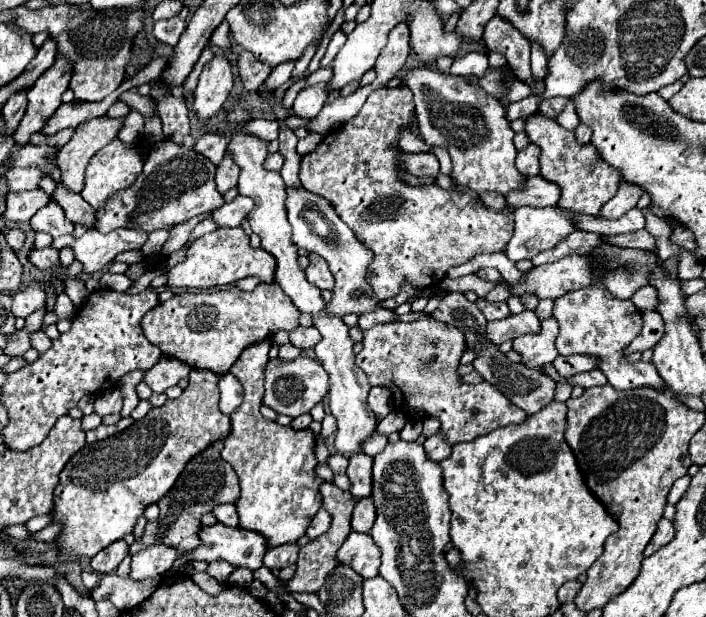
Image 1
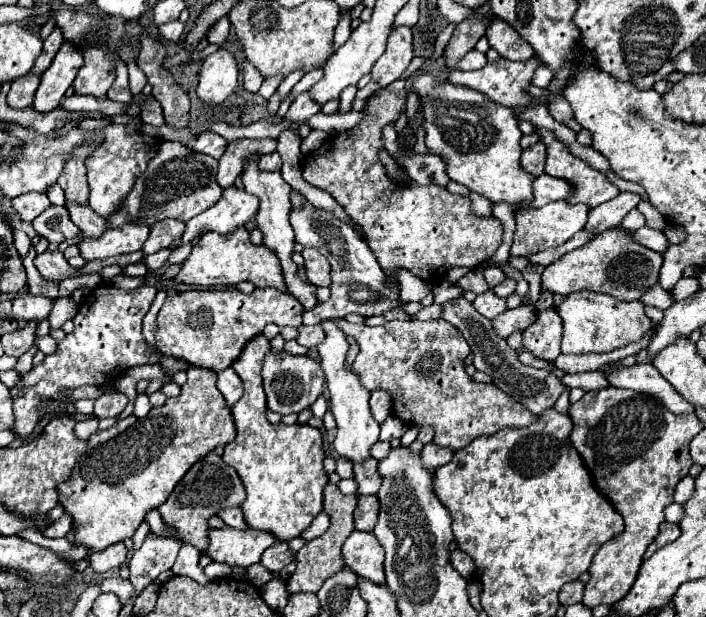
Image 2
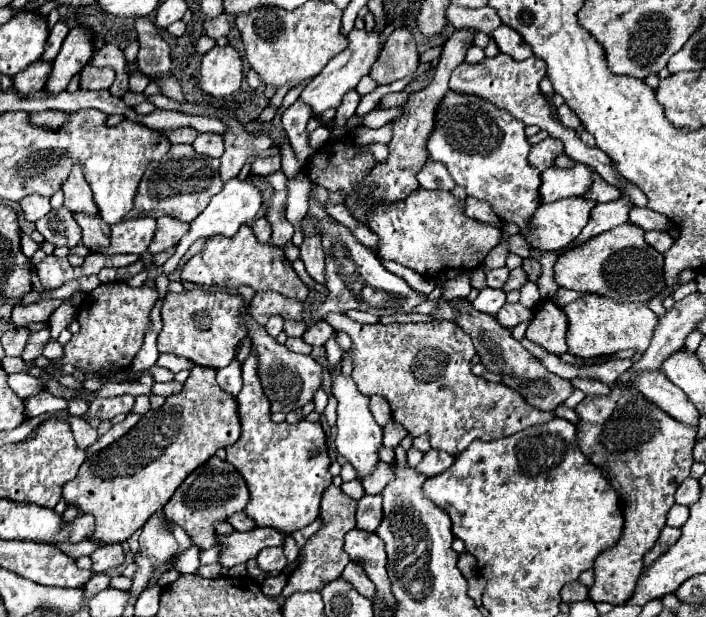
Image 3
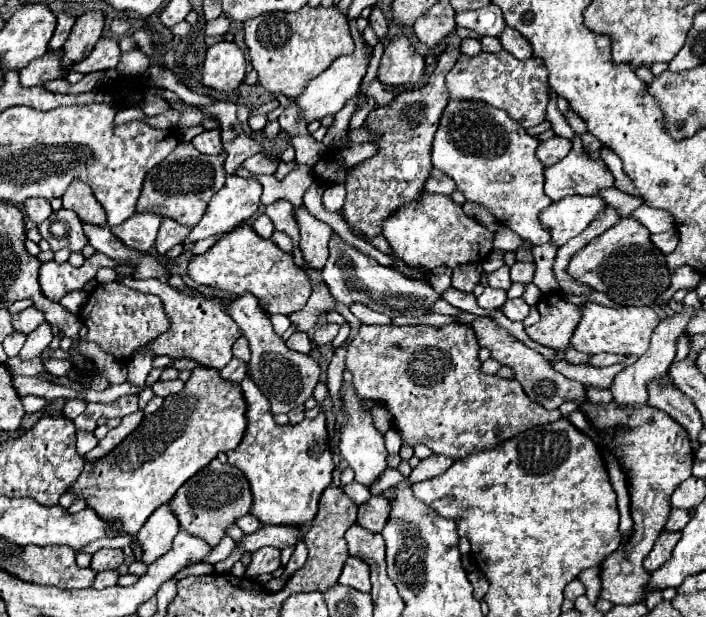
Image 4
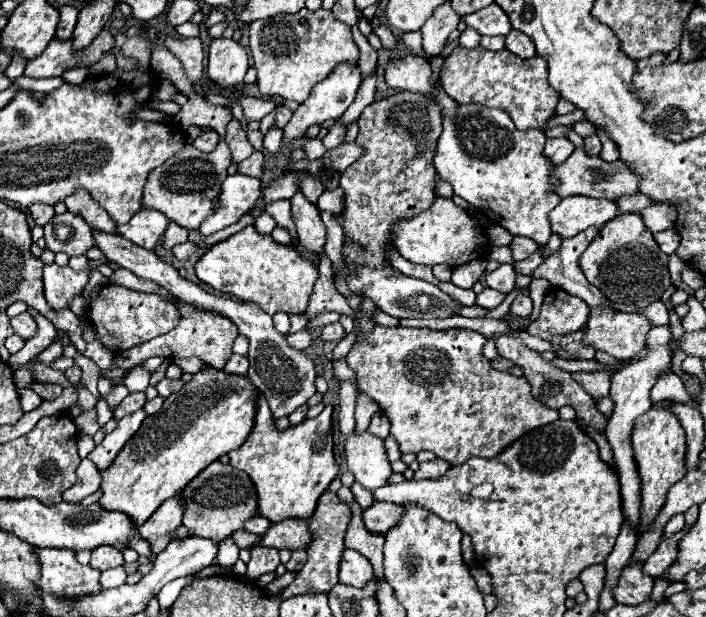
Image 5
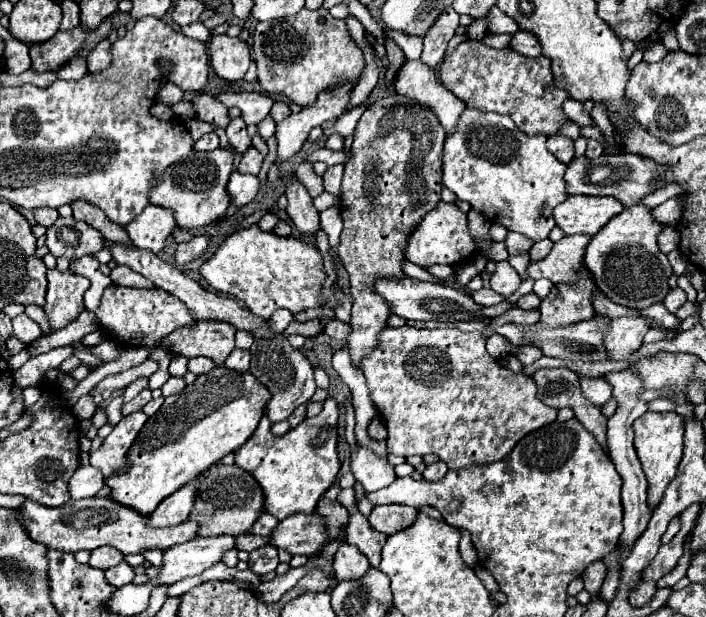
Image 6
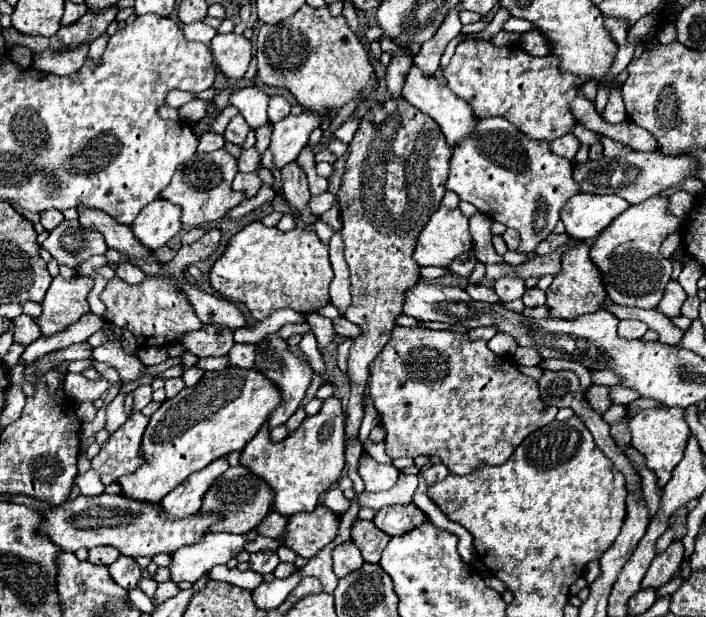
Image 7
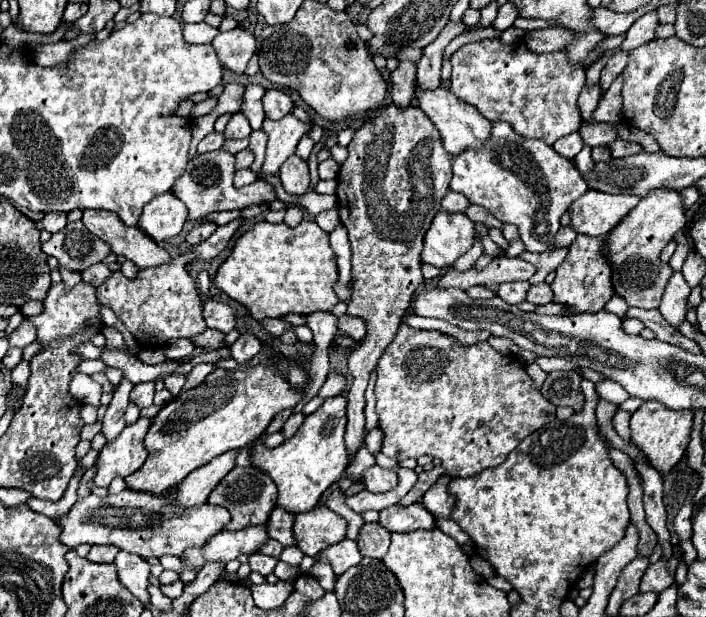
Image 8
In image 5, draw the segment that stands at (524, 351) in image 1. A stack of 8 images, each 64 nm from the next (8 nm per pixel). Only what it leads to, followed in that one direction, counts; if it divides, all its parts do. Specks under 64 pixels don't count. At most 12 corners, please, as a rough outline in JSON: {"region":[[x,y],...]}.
{"region":[[552,290],[526,332],[542,340],[584,326],[588,304]]}

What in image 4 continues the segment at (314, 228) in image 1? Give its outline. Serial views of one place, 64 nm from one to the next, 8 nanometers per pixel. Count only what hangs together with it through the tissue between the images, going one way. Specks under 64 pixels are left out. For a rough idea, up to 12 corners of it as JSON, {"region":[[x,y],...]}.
{"region":[[344,242],[322,270],[332,298],[390,318],[422,316],[440,298],[422,280]]}

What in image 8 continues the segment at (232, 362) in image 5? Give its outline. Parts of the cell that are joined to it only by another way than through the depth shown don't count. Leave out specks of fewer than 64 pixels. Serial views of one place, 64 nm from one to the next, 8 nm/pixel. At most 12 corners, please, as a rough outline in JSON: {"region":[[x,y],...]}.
{"region":[[244,332],[232,346],[236,362],[246,364],[260,352],[260,340]]}

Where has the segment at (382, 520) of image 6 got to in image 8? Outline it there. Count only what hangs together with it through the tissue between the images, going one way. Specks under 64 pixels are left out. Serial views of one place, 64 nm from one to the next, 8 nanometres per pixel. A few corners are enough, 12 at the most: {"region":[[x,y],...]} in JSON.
{"region":[[420,504],[390,506],[378,524],[388,532],[432,530],[436,520]]}

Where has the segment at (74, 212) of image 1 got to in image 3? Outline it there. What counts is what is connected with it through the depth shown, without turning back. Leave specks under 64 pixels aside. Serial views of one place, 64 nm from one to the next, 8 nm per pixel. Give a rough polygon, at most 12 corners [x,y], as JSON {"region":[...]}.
{"region":[[74,214],[86,248],[106,248],[110,226],[100,216]]}

